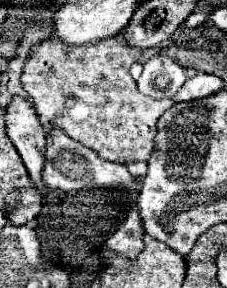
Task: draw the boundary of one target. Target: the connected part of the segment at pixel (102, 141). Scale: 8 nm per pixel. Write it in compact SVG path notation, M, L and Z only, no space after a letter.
M116 34L114 38L104 38L90 42L86 46L70 46L60 42L60 38L50 36L40 44L32 46L30 56L22 68L22 88L32 98L40 124L44 130L52 130L52 126L60 126L70 138L82 142L84 146L96 150L104 160L112 162L134 162L134 160L148 160L152 154L152 142L156 134L156 122L164 110L168 110L174 102L172 100L156 100L138 92L136 82L130 76L130 66L142 60L142 50L128 46L124 34Z

